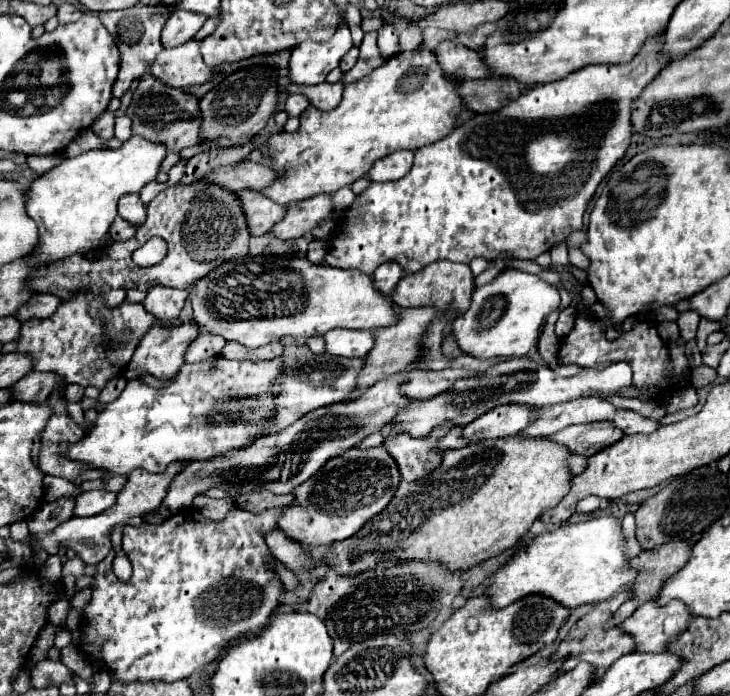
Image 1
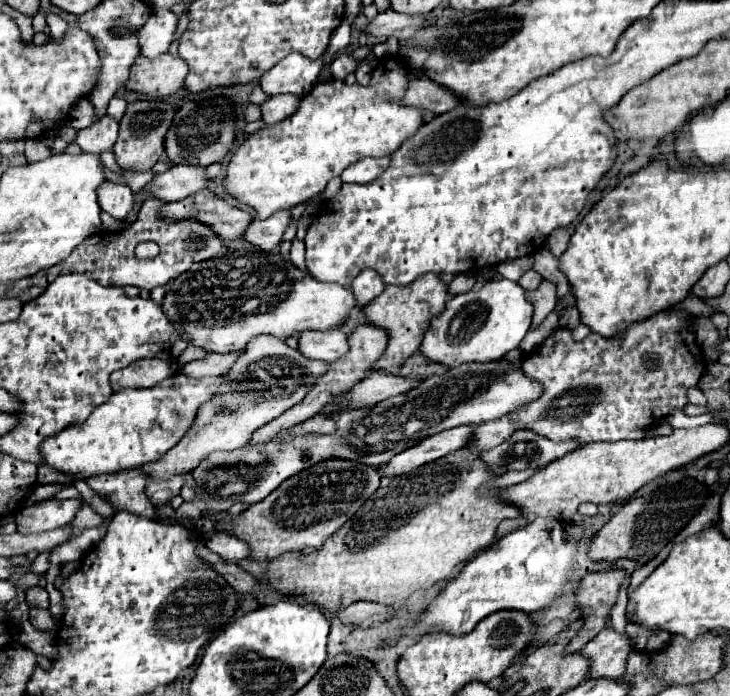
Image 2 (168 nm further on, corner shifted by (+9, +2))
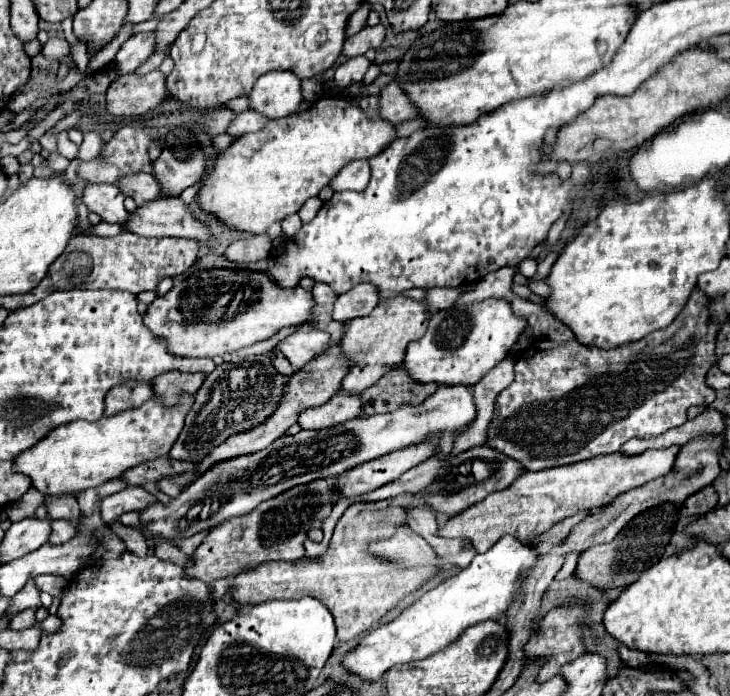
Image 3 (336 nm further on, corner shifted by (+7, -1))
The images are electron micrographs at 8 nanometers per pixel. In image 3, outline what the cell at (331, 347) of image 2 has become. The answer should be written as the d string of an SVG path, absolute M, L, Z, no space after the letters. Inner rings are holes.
M299 329L287 339L283 339L279 345L279 351L283 357L289 359L293 369L301 369L307 361L315 359L323 353L323 349L329 347L329 335L319 329Z

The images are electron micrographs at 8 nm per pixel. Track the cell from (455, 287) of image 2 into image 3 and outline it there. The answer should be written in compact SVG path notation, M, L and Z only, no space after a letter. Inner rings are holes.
M435 287L435 289L427 291L425 303L429 307L435 307L435 309L449 309L461 293L463 293L461 287L455 287L455 289L451 289L451 287Z

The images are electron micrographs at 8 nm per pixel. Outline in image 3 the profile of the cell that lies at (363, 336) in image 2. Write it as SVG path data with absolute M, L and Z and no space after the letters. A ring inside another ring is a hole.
M333 345L329 347L329 353L327 355L319 355L317 359L313 359L313 363L307 363L305 367L301 367L297 373L291 375L287 387L285 387L285 399L281 399L281 407L277 407L277 411L273 411L273 415L269 415L269 419L265 423L261 423L261 427L251 427L249 431L243 431L241 435L233 435L229 437L225 443L221 443L219 447L215 447L201 463L195 465L193 471L187 471L187 473L181 473L177 477L167 477L167 479L161 479L157 483L159 491L163 491L165 495L169 497L177 497L177 493L181 493L181 489L191 483L193 479L197 479L197 475L205 473L207 467L213 467L213 463L221 463L221 459L233 459L233 457L239 457L239 455L247 455L247 453L255 453L255 451L261 451L265 449L267 445L271 445L275 439L279 439L291 425L297 423L297 417L309 409L309 407L317 407L321 403L327 403L341 387L341 379L345 377L345 369L349 367L349 361L341 355L339 351L339 345Z

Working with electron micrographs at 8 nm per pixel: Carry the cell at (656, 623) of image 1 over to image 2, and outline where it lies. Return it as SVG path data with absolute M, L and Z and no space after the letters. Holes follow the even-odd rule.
M607 626L587 642L581 652L591 660L589 678L615 678L625 674L633 642L627 632L621 634L613 626Z

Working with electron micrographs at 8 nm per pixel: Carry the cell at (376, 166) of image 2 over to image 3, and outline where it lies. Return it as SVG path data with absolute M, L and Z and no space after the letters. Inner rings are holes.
M355 161L347 163L329 183L333 191L363 191L369 185L371 179L371 167L369 161Z

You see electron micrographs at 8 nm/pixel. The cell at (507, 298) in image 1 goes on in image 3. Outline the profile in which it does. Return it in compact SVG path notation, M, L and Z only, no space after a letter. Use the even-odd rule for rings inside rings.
M503 299L471 303L465 311L443 309L431 315L427 333L417 343L409 343L403 367L417 383L437 383L447 387L475 385L487 371L507 357L511 345L525 327L527 321L517 317L511 311L511 305Z

